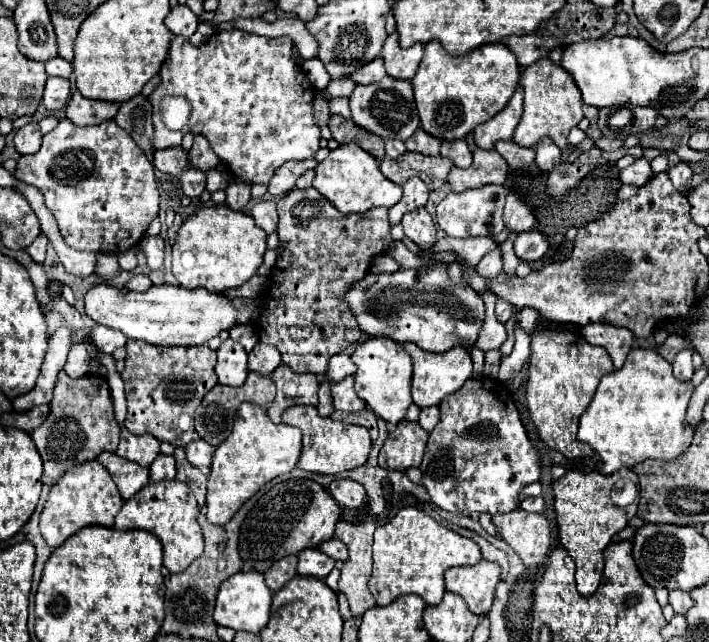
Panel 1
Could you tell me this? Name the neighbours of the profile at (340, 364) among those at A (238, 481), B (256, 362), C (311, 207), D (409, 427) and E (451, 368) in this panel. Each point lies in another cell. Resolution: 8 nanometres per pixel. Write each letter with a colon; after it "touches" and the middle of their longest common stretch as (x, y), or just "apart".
A: apart
B: apart
C: touches (330, 358)
D: apart
E: apart

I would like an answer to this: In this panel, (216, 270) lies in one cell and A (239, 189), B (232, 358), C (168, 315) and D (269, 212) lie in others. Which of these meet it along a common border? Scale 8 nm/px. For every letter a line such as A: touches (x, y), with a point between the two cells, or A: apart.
A: touches (232, 208)
B: apart
C: touches (201, 287)
D: touches (256, 224)

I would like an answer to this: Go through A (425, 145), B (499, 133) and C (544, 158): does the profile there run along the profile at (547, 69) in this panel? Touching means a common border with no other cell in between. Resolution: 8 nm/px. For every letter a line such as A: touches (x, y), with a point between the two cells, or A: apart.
A: apart
B: touches (522, 111)
C: touches (551, 139)

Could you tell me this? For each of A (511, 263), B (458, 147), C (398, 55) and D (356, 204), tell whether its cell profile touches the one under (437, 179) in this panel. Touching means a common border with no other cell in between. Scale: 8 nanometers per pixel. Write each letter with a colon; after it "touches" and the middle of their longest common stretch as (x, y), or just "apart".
A: apart
B: touches (448, 158)
C: apart
D: touches (386, 177)

